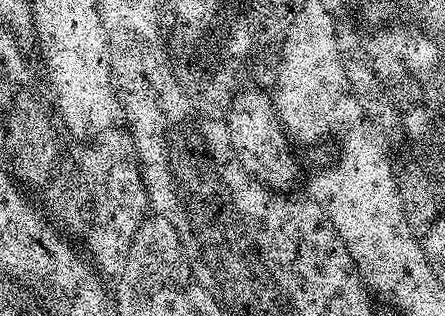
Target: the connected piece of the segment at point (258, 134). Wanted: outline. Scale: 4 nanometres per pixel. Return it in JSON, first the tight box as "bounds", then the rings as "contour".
{"bounds":[227,88,297,192],"contour":[[[257,88],[244,90],[237,94],[227,111],[227,133],[233,152],[239,164],[255,180],[259,180],[270,190],[278,192],[292,191],[297,182],[297,158],[291,151],[285,150],[287,135],[277,121],[273,111],[273,100],[268,93]]]}

